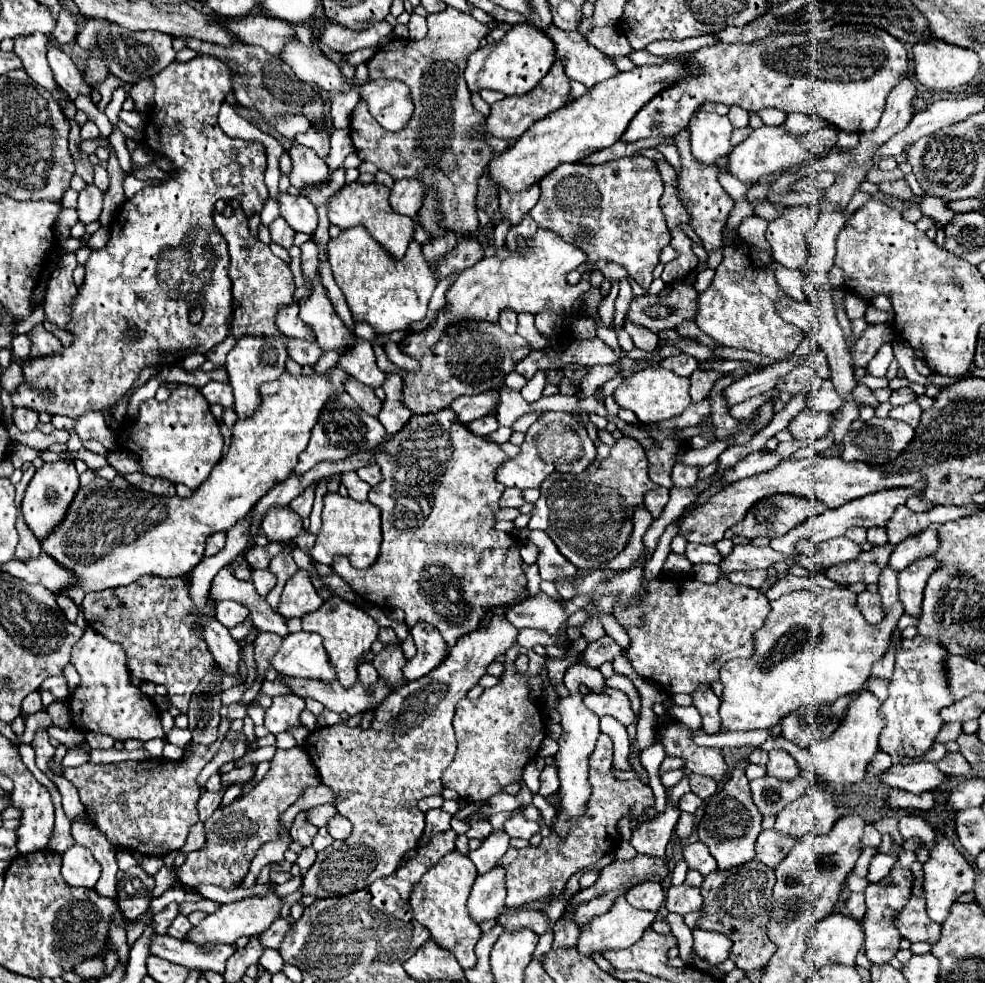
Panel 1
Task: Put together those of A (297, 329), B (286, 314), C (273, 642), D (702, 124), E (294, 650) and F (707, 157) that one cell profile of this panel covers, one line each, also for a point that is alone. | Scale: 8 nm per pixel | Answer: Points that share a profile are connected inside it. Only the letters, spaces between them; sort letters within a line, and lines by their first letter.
A B
C
D F
E

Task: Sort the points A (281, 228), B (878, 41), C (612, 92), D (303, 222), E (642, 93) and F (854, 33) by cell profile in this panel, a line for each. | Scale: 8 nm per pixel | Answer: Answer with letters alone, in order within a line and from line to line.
A
B F
C E
D

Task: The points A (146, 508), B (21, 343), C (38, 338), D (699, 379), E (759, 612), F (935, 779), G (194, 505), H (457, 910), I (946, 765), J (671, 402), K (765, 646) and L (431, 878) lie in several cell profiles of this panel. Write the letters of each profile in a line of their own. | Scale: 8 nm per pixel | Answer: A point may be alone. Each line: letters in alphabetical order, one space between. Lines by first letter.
A G
B
C
D
E
F
H L
I
J
K

